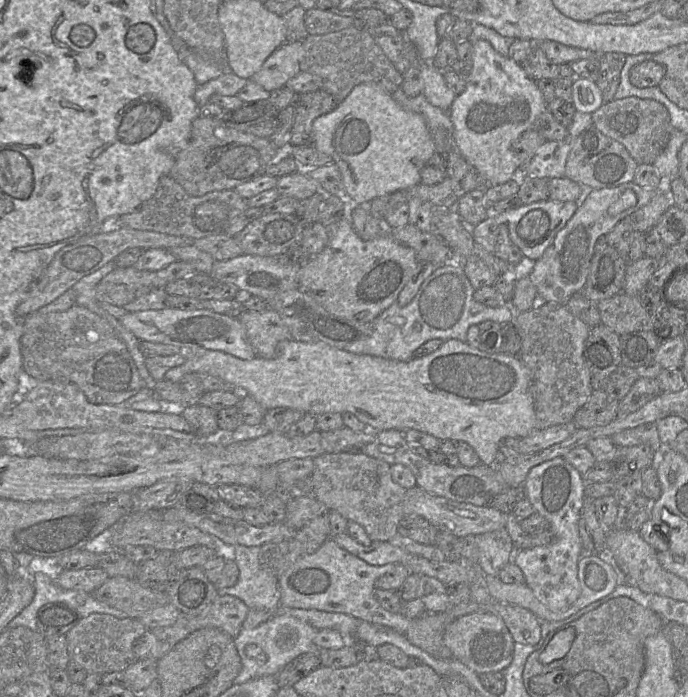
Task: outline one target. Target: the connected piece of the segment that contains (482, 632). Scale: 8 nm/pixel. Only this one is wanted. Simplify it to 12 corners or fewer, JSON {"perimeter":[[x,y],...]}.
{"perimeter":[[470,613],[443,640],[477,674],[501,672],[515,641],[502,618]]}

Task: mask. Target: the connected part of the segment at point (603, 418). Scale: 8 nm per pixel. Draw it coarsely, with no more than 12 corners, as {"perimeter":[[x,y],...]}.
{"perimeter":[[603,389],[593,390],[574,414],[576,429],[607,425],[618,403]]}

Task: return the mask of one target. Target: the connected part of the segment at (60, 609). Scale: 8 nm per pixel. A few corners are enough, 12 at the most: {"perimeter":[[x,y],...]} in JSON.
{"perimeter":[[50,602],[37,611],[45,638],[65,635],[79,621],[74,608]]}

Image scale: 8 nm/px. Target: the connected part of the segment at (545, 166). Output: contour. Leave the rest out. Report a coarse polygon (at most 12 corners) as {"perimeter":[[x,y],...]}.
{"perimeter":[[545,141],[526,165],[526,175],[565,177],[568,141]]}

